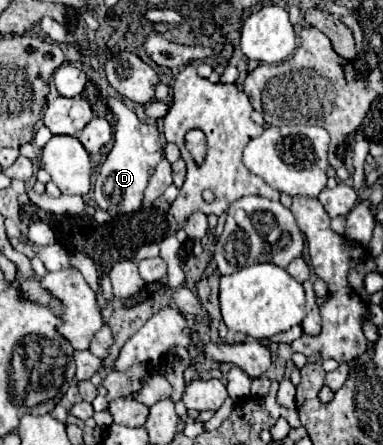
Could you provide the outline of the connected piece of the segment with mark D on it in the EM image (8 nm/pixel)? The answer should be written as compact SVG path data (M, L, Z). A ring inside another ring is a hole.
M107 98L107 104L119 120L115 124L113 150L109 152L109 156L105 158L105 162L101 164L97 172L97 180L93 186L93 198L99 208L115 216L115 214L129 214L141 208L147 182L153 176L157 164L163 160L163 146L161 146L161 134L157 126L141 122L133 110L129 110L123 102L115 98Z

